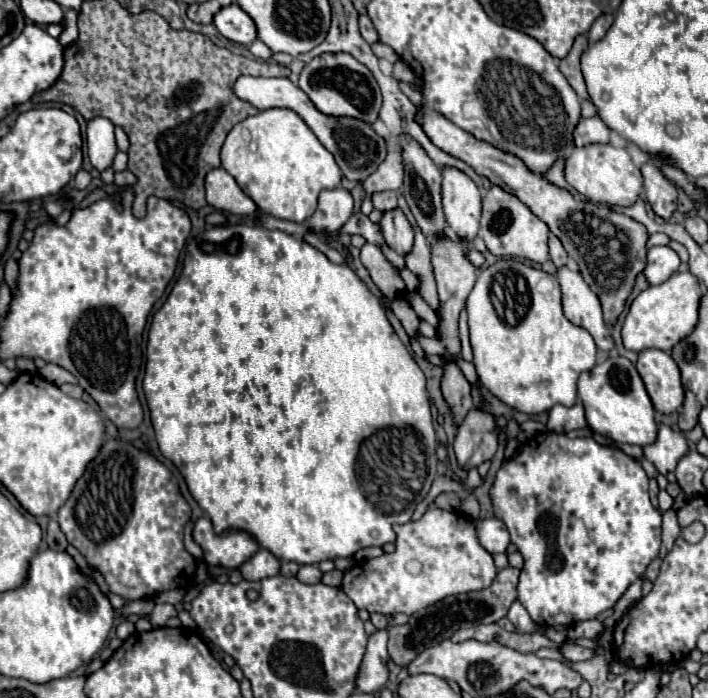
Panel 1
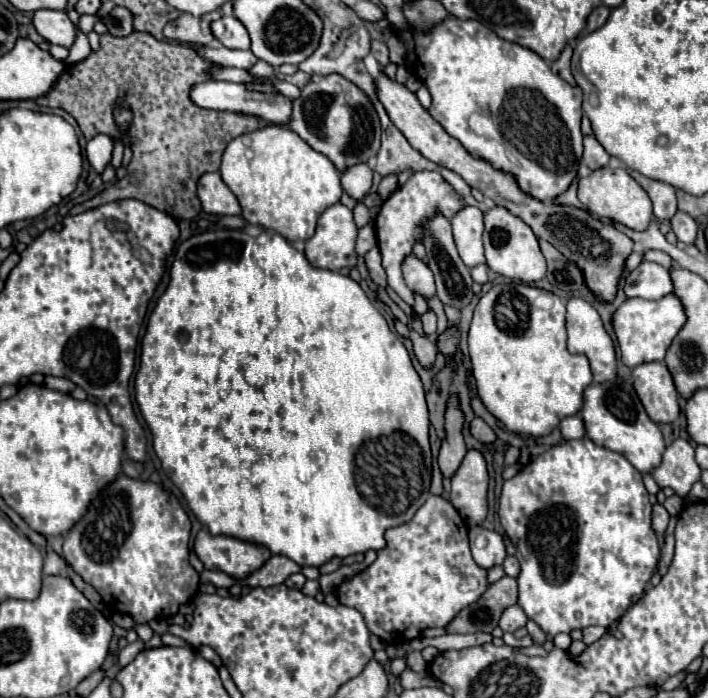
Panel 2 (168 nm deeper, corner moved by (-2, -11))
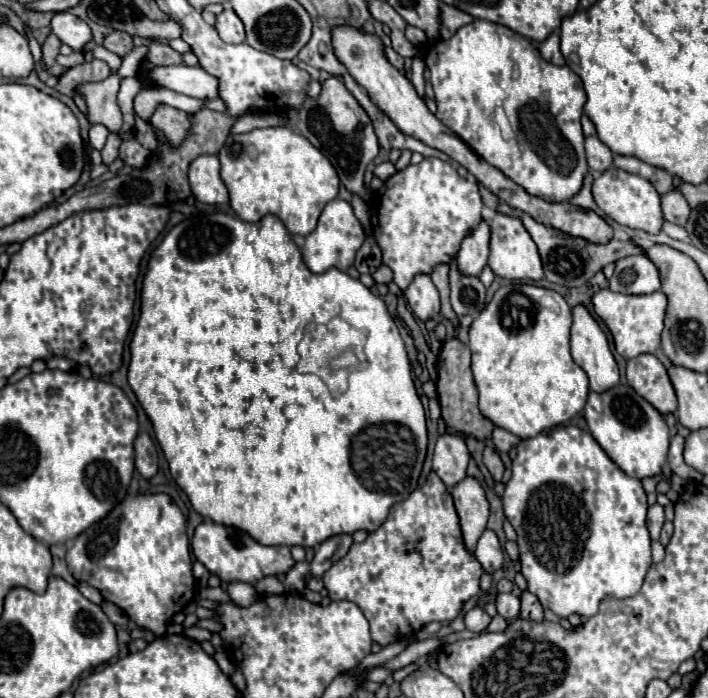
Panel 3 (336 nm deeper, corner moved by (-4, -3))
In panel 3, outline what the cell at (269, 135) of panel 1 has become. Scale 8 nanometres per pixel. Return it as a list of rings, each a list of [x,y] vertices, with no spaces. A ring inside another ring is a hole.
[[[286,125],[254,129],[242,135],[230,135],[218,157],[222,165],[222,181],[230,191],[230,205],[242,221],[256,223],[264,215],[276,215],[292,235],[308,235],[314,231],[320,211],[326,207],[326,203],[338,197],[340,179],[332,163],[328,163],[328,159],[324,159],[324,155],[304,135],[296,133]]]

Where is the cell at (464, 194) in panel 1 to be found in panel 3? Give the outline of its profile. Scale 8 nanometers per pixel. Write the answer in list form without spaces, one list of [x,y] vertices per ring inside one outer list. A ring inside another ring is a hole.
[[[482,219],[472,231],[464,237],[464,243],[458,251],[458,267],[466,275],[480,275],[482,267],[488,261],[488,241],[490,241],[490,229],[488,223]]]

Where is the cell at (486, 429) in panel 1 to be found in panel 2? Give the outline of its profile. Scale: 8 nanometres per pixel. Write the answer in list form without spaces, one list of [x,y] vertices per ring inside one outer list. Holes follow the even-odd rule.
[[[468,451],[460,469],[452,477],[450,503],[458,509],[462,519],[474,527],[480,525],[488,515],[488,471],[486,461],[478,451]]]

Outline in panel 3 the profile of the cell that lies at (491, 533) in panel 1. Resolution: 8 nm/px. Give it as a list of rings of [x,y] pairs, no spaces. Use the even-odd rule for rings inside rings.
[[[486,529],[482,533],[482,537],[478,539],[474,555],[480,561],[480,565],[484,567],[484,571],[488,571],[488,573],[494,573],[496,569],[502,567],[504,553],[502,553],[500,541],[498,541],[498,537],[496,537],[496,533],[492,529]]]

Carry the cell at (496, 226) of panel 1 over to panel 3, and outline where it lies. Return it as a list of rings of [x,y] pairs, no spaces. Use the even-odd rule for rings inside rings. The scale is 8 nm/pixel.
[[[496,213],[492,219],[492,225],[490,225],[490,231],[492,231],[492,235],[490,235],[488,265],[496,275],[500,275],[504,279],[532,279],[532,281],[538,281],[544,277],[538,247],[532,241],[532,237],[528,235],[520,217]]]

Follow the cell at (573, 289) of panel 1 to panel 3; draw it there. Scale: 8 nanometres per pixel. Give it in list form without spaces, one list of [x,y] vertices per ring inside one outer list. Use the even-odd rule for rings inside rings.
[[[574,305],[572,307],[574,321],[572,321],[572,331],[570,331],[570,347],[572,347],[572,357],[574,361],[586,371],[590,379],[590,389],[596,393],[602,393],[610,387],[614,387],[620,379],[618,375],[618,365],[614,361],[614,355],[610,351],[610,343],[598,321],[592,317],[592,313],[584,305]]]

